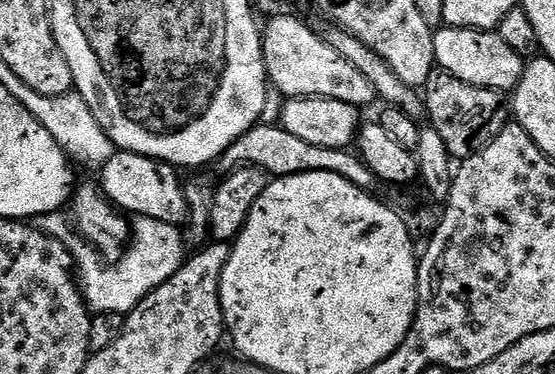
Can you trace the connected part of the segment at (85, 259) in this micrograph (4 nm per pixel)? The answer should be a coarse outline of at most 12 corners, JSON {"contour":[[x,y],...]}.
{"contour":[[138,217],[118,263],[63,245],[94,313],[131,313],[180,269],[182,230]]}

